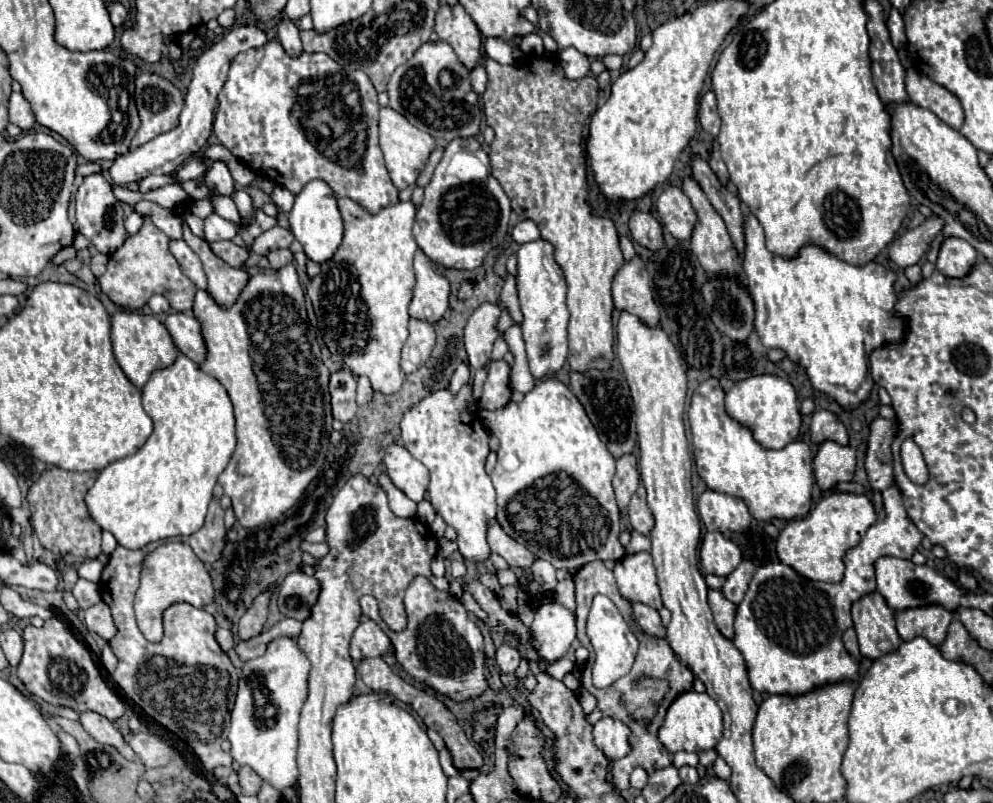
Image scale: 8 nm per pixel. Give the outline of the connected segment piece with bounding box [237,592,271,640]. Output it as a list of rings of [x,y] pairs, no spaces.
[[[271,592],[259,594],[259,596],[255,598],[253,606],[245,612],[245,616],[243,616],[241,622],[239,622],[239,630],[237,630],[239,640],[251,640],[251,638],[255,638],[255,636],[261,634],[263,624],[265,624],[265,620],[267,620],[269,596],[271,596]]]

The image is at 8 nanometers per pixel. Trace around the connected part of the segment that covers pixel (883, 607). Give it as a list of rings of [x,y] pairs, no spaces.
[[[873,592],[867,598],[855,602],[851,614],[863,658],[877,660],[883,654],[877,648],[881,640],[889,640],[893,644],[893,650],[899,648],[901,638],[895,630],[895,612],[885,604],[879,592]]]

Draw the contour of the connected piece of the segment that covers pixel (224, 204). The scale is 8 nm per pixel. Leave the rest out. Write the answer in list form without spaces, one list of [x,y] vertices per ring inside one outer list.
[[[213,196],[213,206],[217,212],[221,212],[223,218],[231,218],[233,224],[241,226],[241,214],[229,196]]]

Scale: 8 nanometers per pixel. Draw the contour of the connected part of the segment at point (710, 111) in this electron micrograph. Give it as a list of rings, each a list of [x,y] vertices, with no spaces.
[[[707,92],[701,98],[701,104],[699,104],[699,122],[701,122],[701,126],[703,126],[705,132],[709,132],[713,138],[717,138],[721,120],[719,120],[717,100],[715,100],[715,94],[713,92]]]

